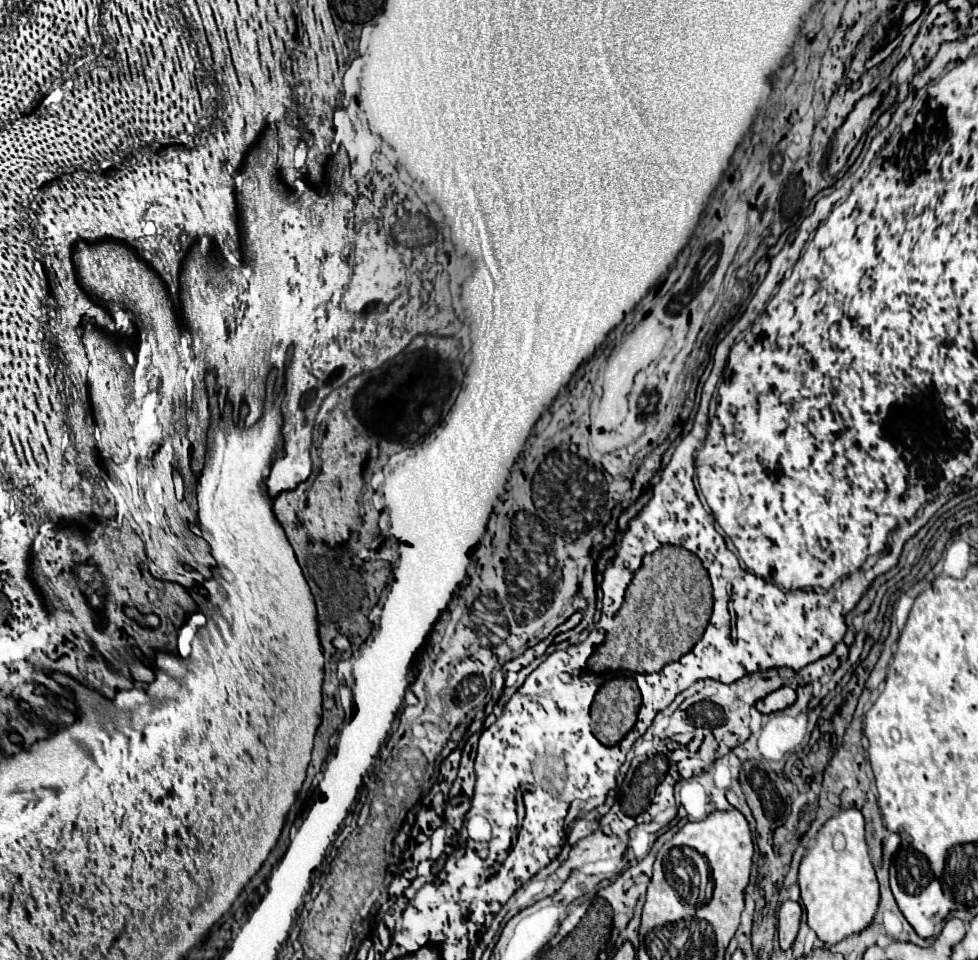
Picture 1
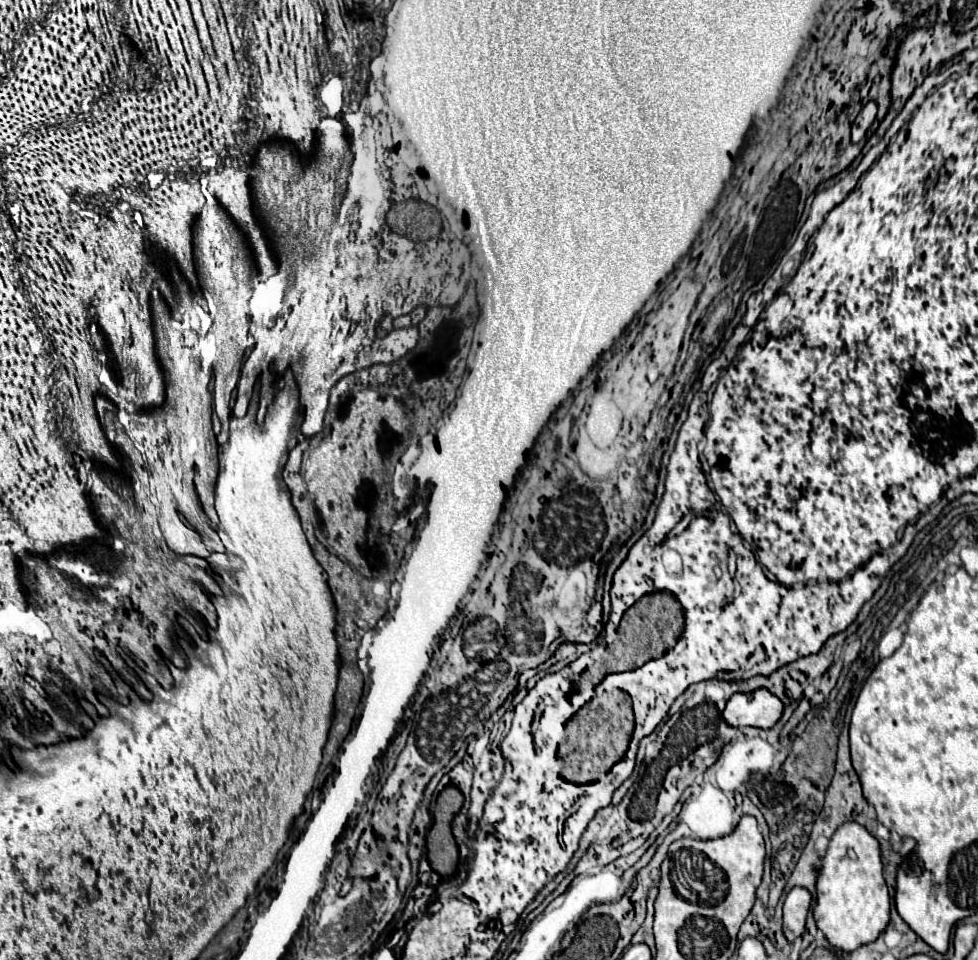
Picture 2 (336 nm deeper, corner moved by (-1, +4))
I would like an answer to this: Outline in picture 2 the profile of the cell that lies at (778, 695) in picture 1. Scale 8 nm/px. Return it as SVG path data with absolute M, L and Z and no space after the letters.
M757 689L751 693L735 693L723 711L723 717L733 727L771 729L783 713L783 703L771 691Z

